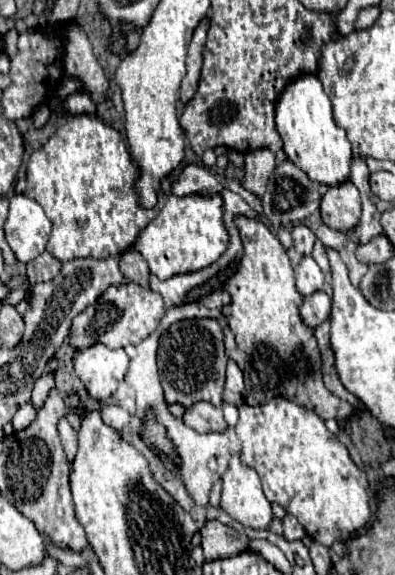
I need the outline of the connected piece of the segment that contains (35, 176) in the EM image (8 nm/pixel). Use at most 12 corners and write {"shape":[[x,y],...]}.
{"shape":[[85,113],[27,161],[59,261],[131,249],[139,207],[117,129]]}

